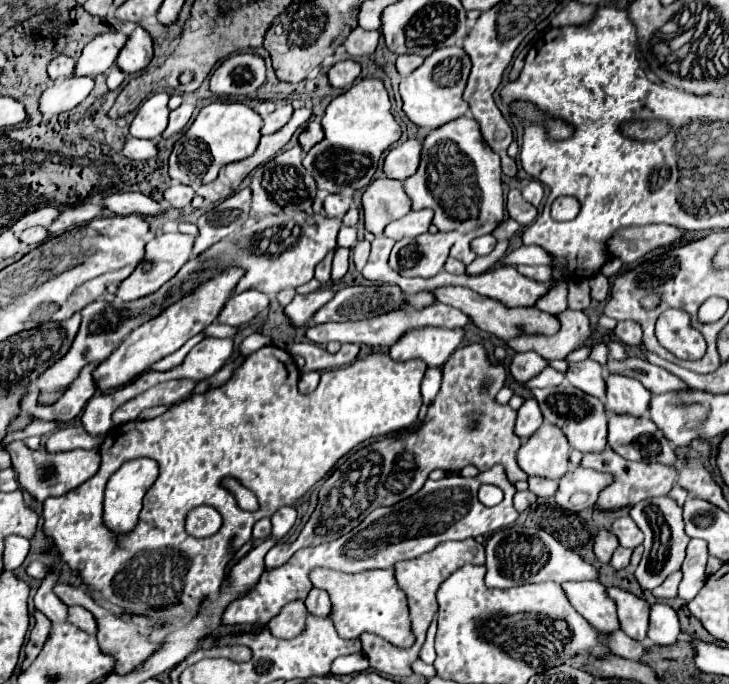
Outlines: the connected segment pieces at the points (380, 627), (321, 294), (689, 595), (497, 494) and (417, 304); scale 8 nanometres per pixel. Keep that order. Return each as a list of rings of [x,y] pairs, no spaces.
[[[316,568],[310,572],[310,580],[316,588],[328,592],[334,604],[332,622],[334,626],[338,626],[338,632],[342,638],[354,640],[354,638],[360,638],[364,632],[370,632],[400,648],[410,648],[414,644],[416,636],[410,628],[408,598],[400,590],[394,578],[394,568],[366,570],[358,574],[340,574],[340,572],[330,572],[326,568]]]
[[[316,290],[316,292],[310,292],[310,294],[296,294],[294,300],[284,306],[284,314],[286,318],[290,320],[292,326],[304,326],[312,320],[314,312],[318,312],[330,298],[332,298],[334,292],[330,290]]]
[[[690,540],[688,542],[688,552],[686,552],[686,560],[682,564],[682,572],[684,572],[684,578],[680,582],[680,588],[678,588],[678,596],[682,600],[692,600],[700,588],[704,586],[706,582],[706,574],[704,574],[704,568],[706,568],[706,560],[708,560],[708,548],[706,548],[706,542],[704,540]]]
[[[482,485],[478,490],[478,498],[484,506],[494,506],[503,500],[503,492],[494,485]]]
[[[420,292],[420,294],[414,294],[414,296],[406,296],[406,302],[410,306],[414,306],[414,308],[426,308],[426,306],[434,304],[436,298],[432,294],[428,294],[428,292]]]

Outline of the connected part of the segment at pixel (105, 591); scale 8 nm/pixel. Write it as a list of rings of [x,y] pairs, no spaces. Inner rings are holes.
[[[264,346],[240,364],[226,384],[210,388],[204,394],[192,394],[152,420],[138,418],[134,422],[116,426],[100,446],[102,464],[98,474],[64,496],[50,496],[44,500],[42,530],[56,546],[60,560],[76,570],[84,584],[100,590],[104,600],[112,606],[118,606],[122,614],[150,616],[162,624],[168,624],[174,618],[194,616],[208,596],[216,596],[220,580],[224,580],[226,564],[234,558],[234,552],[250,540],[252,526],[260,518],[270,518],[278,508],[292,506],[318,480],[322,480],[322,476],[326,476],[340,458],[356,450],[362,442],[394,436],[414,426],[422,406],[420,382],[426,368],[428,366],[422,360],[394,362],[386,352],[372,350],[350,366],[324,372],[320,386],[312,394],[300,394],[296,386],[298,368],[290,352],[278,346]],[[140,456],[158,462],[160,474],[148,488],[144,510],[134,530],[126,534],[114,534],[104,526],[102,520],[104,488],[108,478],[124,462]],[[226,478],[236,478],[240,484],[252,490],[260,508],[256,512],[242,510],[236,504],[234,494],[222,486],[222,480]],[[200,504],[214,506],[224,520],[222,528],[214,536],[194,538],[184,528],[188,512]]]

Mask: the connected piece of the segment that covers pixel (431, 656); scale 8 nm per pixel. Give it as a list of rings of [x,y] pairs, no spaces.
[[[435,617],[427,630],[426,640],[420,651],[420,659],[427,664],[433,664],[436,659],[436,651],[434,647],[436,632],[437,618]]]

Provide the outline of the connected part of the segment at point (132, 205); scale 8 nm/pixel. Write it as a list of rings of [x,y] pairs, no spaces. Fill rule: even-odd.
[[[122,192],[106,198],[106,208],[114,214],[142,214],[142,216],[160,216],[164,208],[142,192]]]

